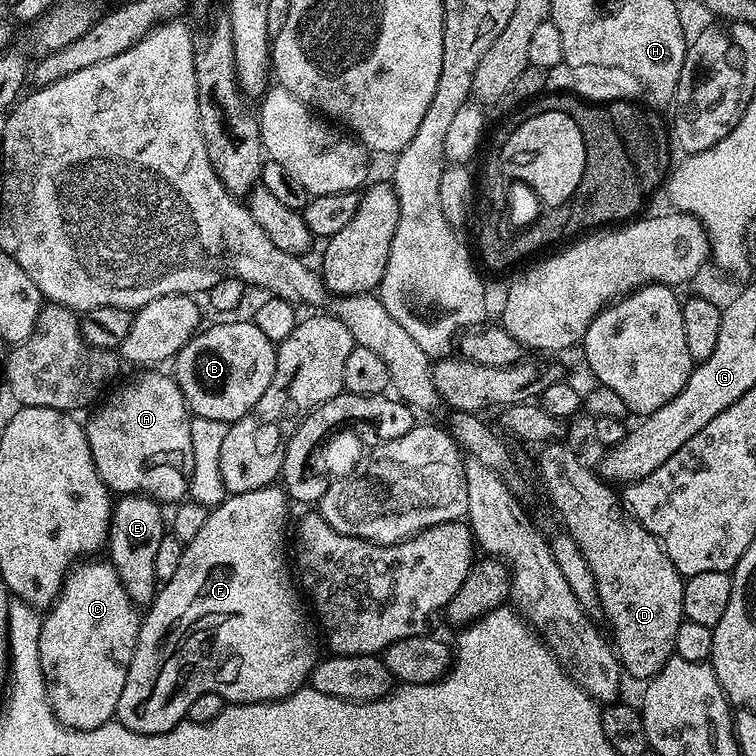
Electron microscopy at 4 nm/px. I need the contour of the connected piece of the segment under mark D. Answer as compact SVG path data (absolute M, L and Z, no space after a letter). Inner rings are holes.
M549 442L543 445L539 452L540 480L544 483L544 492L564 519L563 531L572 536L578 550L585 556L589 570L593 572L597 582L600 611L612 627L610 640L620 658L620 667L625 673L648 681L660 672L662 666L666 666L666 662L676 651L674 638L678 634L678 626L685 621L682 606L685 577L681 569L676 568L674 562L670 562L656 536L628 515L621 497L617 493L615 496L608 489L611 487L576 457L574 449L567 448L564 442Z

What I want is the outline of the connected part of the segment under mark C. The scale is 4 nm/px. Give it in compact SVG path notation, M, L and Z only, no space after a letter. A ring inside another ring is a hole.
M85 559L69 572L56 603L43 617L38 638L48 702L60 724L74 730L94 730L115 717L118 698L122 698L122 686L126 686L126 674L136 649L141 619L141 613L126 594L115 566L107 559Z

